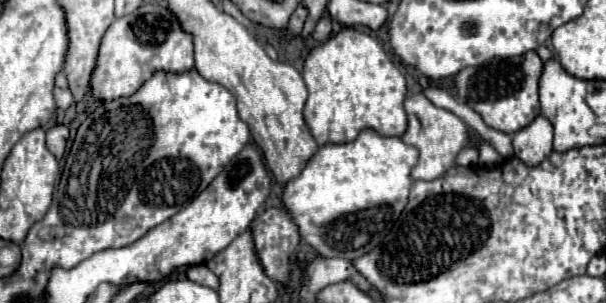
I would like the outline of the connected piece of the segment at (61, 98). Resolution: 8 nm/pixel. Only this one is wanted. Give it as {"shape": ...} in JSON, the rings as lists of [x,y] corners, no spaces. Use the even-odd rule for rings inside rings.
{"shape":[[[55,87],[55,103],[57,103],[57,107],[61,107],[63,111],[69,109],[69,107],[73,105],[71,91],[69,91],[69,89],[59,89],[59,87]]]}

